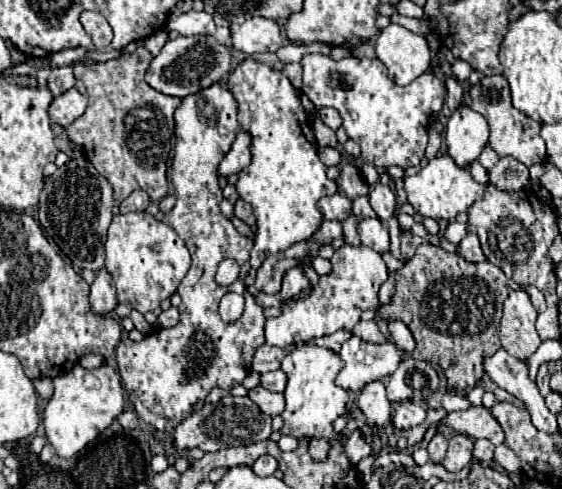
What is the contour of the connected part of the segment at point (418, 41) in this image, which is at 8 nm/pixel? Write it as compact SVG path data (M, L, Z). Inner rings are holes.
M391 23L379 33L375 51L377 59L385 63L389 77L397 85L409 85L431 67L431 55L425 37L411 33L397 23Z

